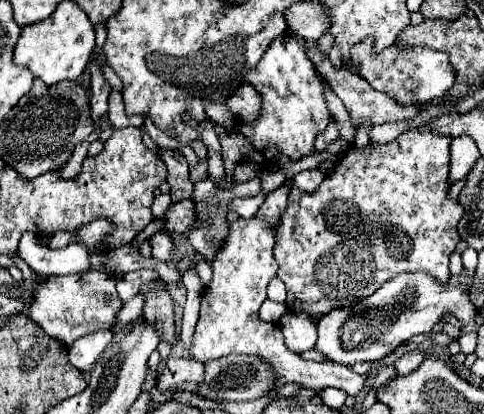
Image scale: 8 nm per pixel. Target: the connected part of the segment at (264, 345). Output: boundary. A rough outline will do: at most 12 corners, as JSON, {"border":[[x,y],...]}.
{"border":[[301,171],[239,217],[211,261],[191,356],[257,355],[287,383],[357,397],[367,377],[289,351],[257,311],[279,265],[275,227]]}

